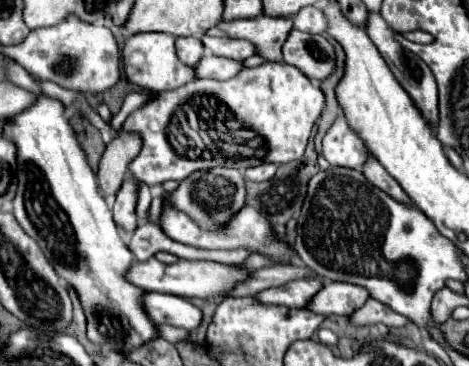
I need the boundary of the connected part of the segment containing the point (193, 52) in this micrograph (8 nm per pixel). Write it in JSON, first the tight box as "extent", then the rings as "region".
{"extent":[176,38,204,66],"region":[[[178,38],[176,54],[184,64],[196,66],[198,60],[204,56],[204,44],[198,38]]]}

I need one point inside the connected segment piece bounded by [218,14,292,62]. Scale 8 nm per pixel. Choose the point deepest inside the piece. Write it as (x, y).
(268, 33)

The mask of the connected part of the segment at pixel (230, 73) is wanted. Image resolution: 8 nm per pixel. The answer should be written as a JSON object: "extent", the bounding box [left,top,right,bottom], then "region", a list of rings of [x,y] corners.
{"extent":[196,54,242,80],"region":[[[208,54],[200,60],[196,66],[196,76],[198,78],[216,78],[216,80],[230,80],[242,70],[242,62],[230,60],[230,58],[220,58],[214,54]]]}

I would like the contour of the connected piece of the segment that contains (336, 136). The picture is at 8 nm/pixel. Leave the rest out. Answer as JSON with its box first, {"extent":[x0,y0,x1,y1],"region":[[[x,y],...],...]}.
{"extent":[322,116,370,170],"region":[[[338,116],[322,140],[322,154],[332,166],[362,170],[370,158],[370,150],[360,136],[350,128],[346,116]]]}

